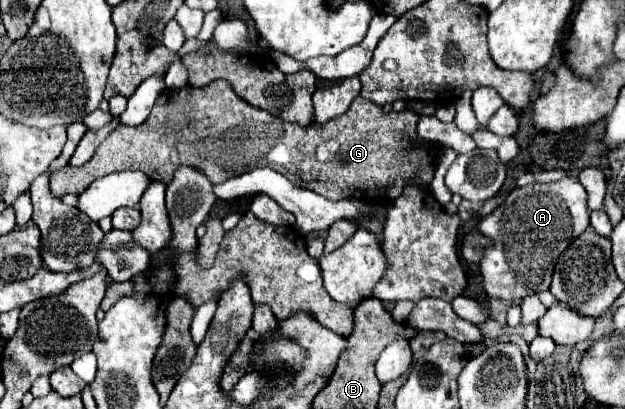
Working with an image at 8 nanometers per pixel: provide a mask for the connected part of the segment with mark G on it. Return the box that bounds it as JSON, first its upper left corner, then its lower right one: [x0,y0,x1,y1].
[50,80,440,208]

